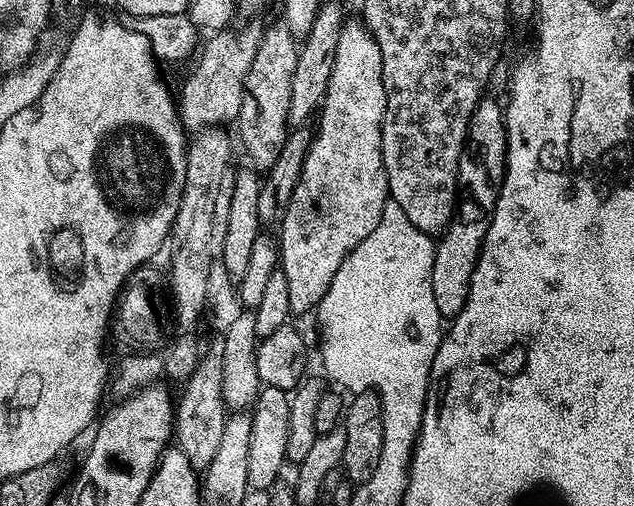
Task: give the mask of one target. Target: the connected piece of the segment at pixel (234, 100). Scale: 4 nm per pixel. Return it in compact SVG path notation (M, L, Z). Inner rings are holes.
M258 21L247 22L245 26L239 35L230 35L229 30L224 30L211 34L207 43L205 40L197 56L198 64L183 81L182 96L179 94L176 99L182 126L187 132L197 133L205 131L207 127L217 127L225 124L225 119L237 120L242 104L238 86L244 85L244 77L248 77L252 57L256 57L256 49L264 30L263 24L258 24Z

